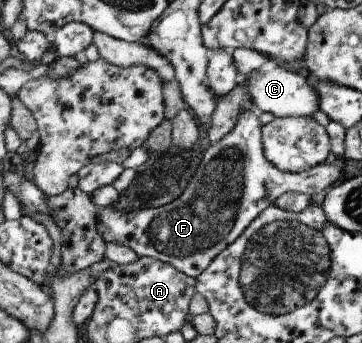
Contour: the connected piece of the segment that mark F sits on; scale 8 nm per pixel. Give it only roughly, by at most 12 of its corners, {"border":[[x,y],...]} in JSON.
{"border":[[259,111],[205,151],[181,197],[100,209],[106,243],[199,278],[285,193],[322,194],[333,163],[265,157]]}

